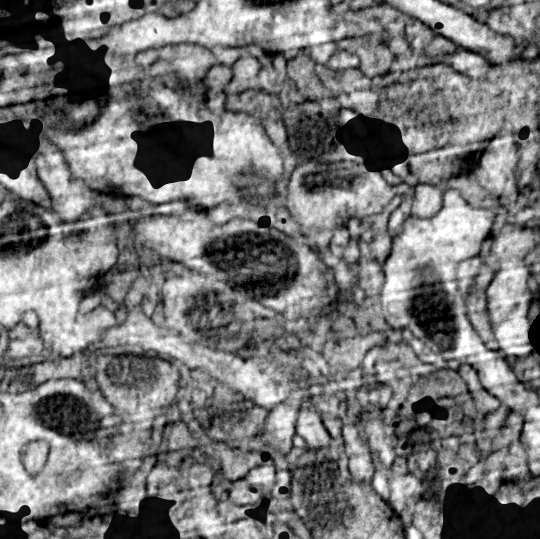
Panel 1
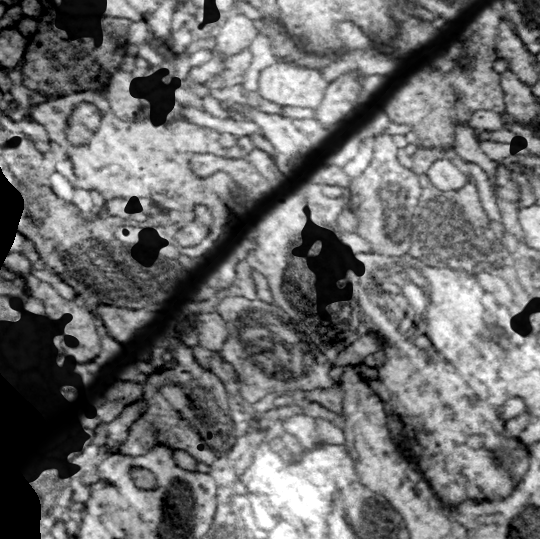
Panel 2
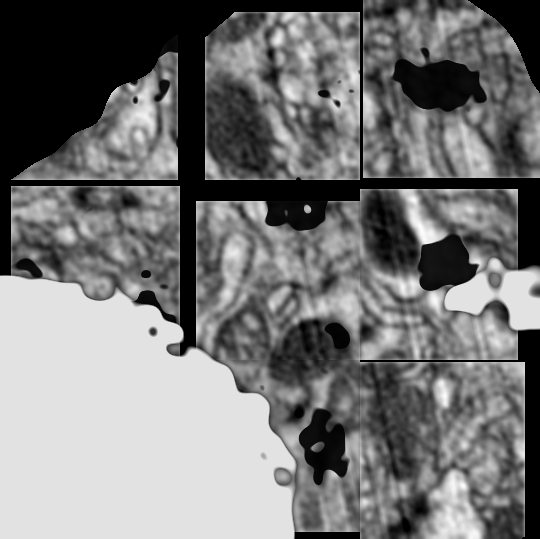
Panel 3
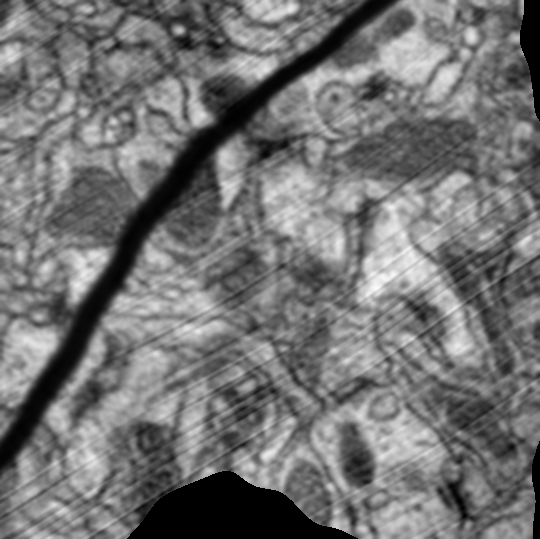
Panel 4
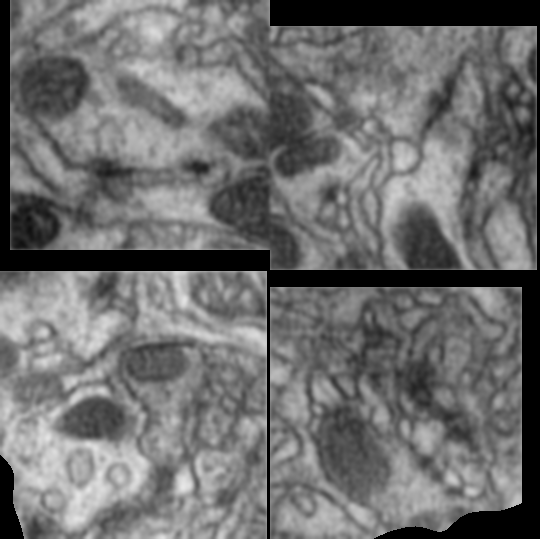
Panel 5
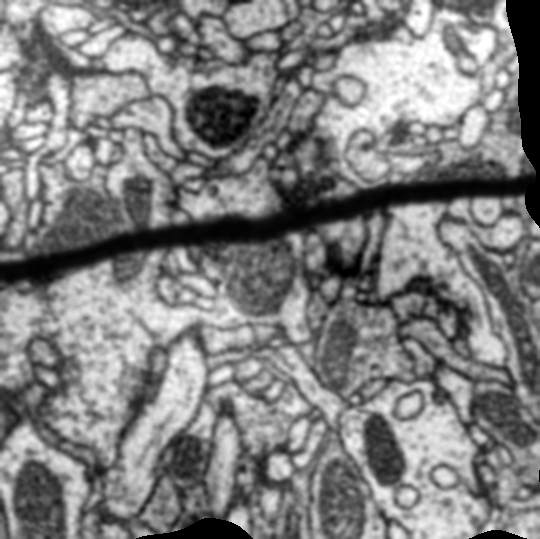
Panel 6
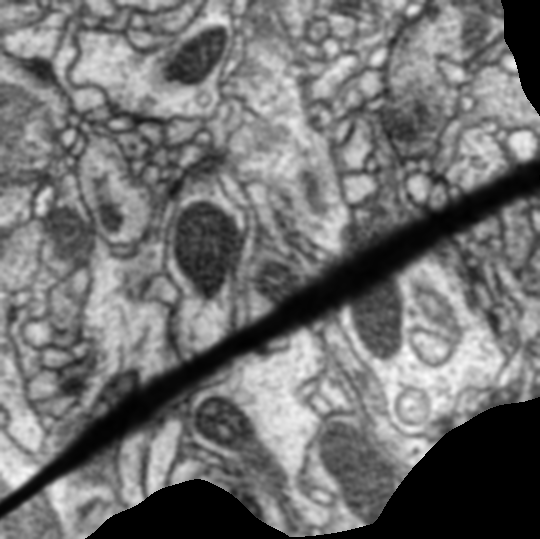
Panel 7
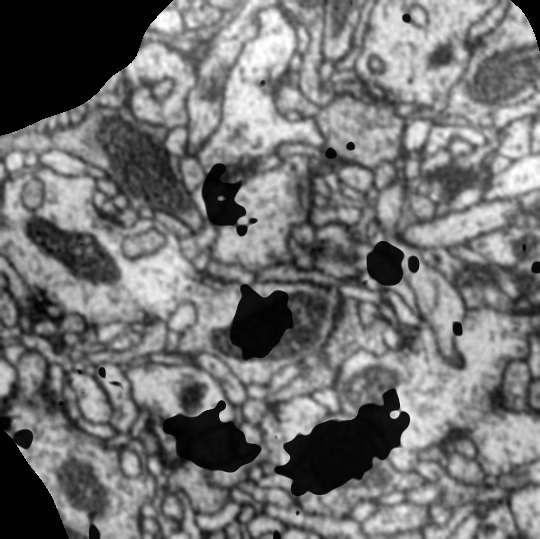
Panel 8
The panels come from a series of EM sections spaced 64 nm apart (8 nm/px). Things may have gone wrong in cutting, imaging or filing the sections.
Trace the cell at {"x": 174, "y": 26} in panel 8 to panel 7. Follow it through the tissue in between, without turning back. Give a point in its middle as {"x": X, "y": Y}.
{"x": 523, "y": 144}

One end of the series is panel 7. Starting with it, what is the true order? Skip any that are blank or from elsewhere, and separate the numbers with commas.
7, 1, 5, 3, 2, 6, 4, 8

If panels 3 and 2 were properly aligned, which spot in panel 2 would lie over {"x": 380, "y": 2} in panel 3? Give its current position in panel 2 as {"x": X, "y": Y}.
{"x": 110, "y": 65}

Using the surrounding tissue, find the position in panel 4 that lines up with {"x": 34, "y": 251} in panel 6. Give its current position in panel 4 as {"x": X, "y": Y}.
{"x": 39, "y": 222}

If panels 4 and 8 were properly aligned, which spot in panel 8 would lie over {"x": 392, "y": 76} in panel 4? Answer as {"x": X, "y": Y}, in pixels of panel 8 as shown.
{"x": 91, "y": 213}

